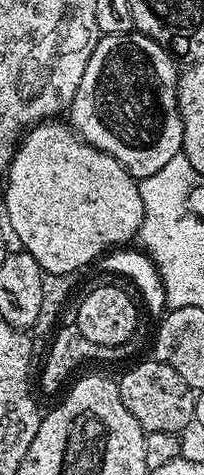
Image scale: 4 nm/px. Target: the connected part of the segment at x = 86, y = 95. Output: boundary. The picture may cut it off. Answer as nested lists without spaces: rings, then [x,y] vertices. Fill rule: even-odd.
[[[139,33],[101,35],[100,40],[94,45],[94,53],[90,53],[90,61],[86,61],[86,73],[82,73],[82,81],[78,84],[78,93],[74,93],[74,101],[66,112],[67,122],[84,142],[89,143],[94,149],[114,157],[137,181],[158,173],[158,169],[164,168],[174,156],[181,154],[184,150],[184,126],[180,116],[180,107],[176,104],[176,86],[180,80],[180,71],[175,62],[177,63],[177,60],[169,54],[163,45],[158,41],[154,41],[148,35]]]

